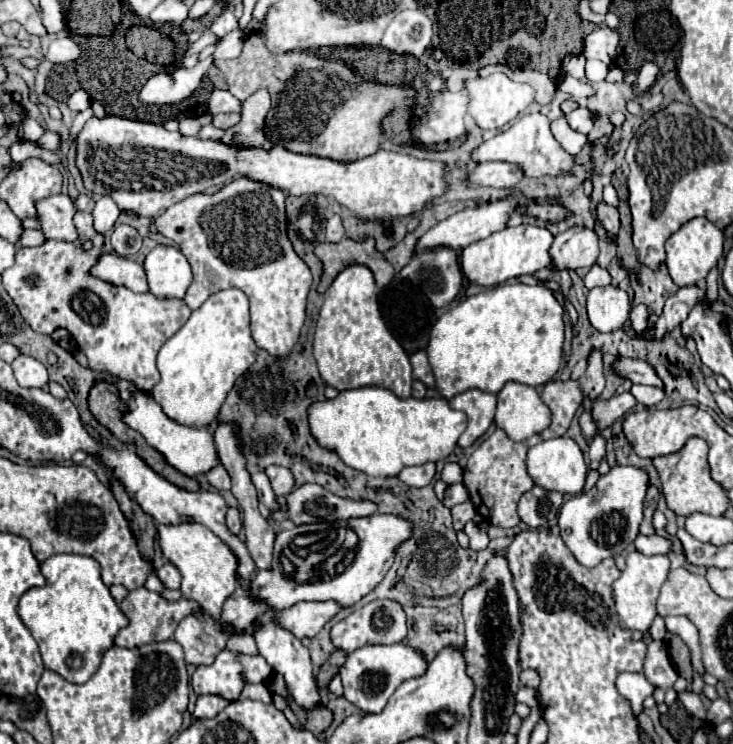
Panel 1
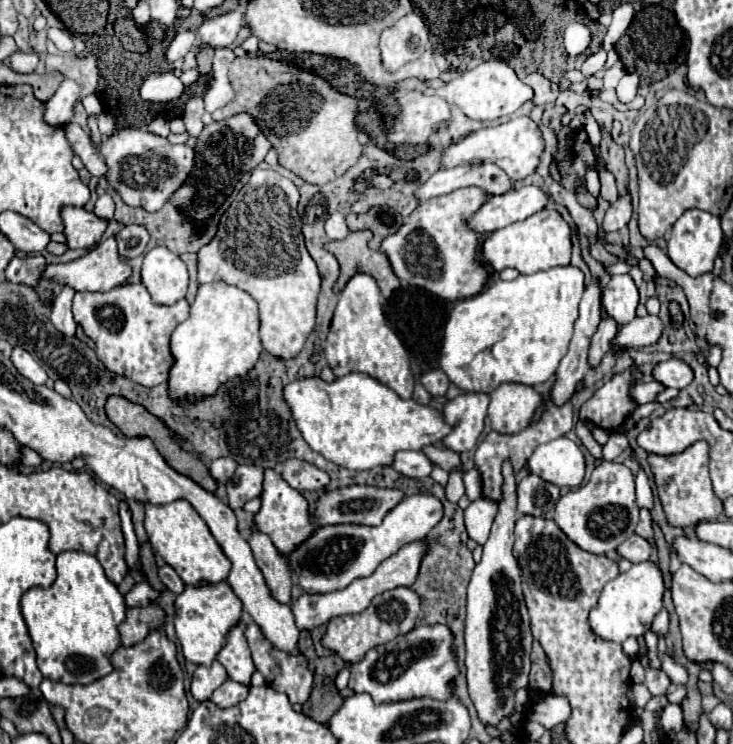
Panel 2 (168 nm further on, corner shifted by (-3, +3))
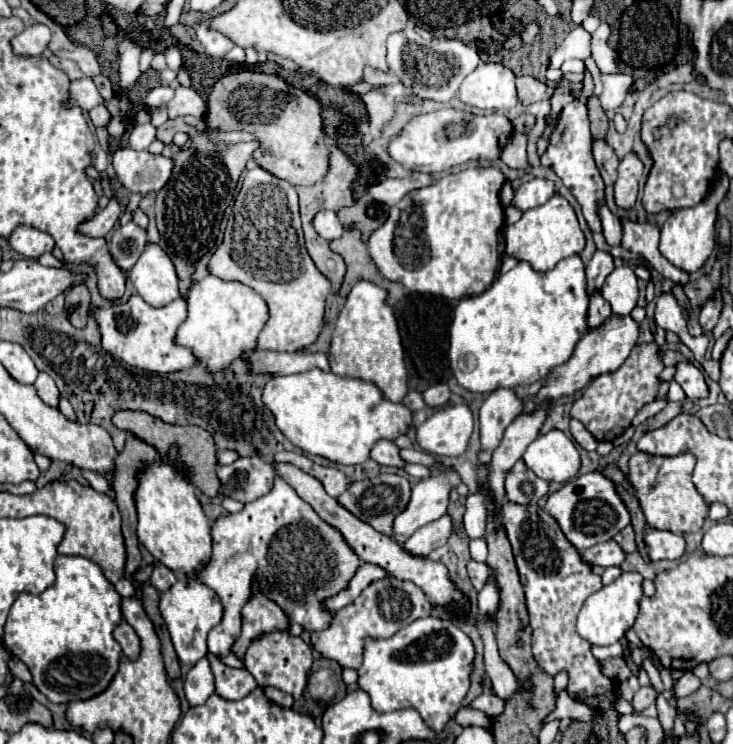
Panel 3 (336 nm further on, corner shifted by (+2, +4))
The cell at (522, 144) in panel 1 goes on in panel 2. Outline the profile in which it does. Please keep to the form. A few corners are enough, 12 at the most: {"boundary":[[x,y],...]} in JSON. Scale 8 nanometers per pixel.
{"boundary":[[524,115],[450,145],[444,167],[496,163],[518,181],[544,153]]}

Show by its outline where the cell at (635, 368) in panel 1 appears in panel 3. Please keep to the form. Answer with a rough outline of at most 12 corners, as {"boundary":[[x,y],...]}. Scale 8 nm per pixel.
{"boundary":[[679,362],[675,382],[693,400],[707,398],[703,372],[691,362]]}

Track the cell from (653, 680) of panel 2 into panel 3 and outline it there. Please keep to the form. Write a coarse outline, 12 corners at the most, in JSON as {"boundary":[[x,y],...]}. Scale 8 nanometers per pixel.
{"boundary":[[639,688],[631,700],[633,714],[655,702],[655,688]]}

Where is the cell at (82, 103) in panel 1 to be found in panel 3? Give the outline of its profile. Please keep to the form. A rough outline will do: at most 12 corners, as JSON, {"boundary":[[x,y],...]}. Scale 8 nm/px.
{"boundary":[[105,106],[89,112],[97,128],[105,128],[111,122],[111,114]]}

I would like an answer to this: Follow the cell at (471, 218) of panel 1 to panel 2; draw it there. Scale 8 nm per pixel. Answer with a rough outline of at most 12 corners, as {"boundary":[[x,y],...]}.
{"boundary":[[520,187],[492,195],[470,219],[492,233],[542,211],[546,193]]}

